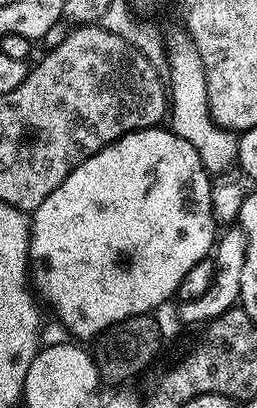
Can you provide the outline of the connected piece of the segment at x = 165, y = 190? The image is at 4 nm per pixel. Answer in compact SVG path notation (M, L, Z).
M158 127L155 129L144 129L123 135L115 143L103 147L91 159L87 159L43 203L38 209L32 210L31 228L29 231L29 267L31 270L31 285L38 298L46 297L49 305L53 308L55 316L61 320L61 325L69 333L74 333L77 337L89 337L96 339L100 337L104 329L110 329L115 323L119 323L128 317L134 317L140 313L153 313L164 303L168 297L172 298L176 294L179 283L183 283L183 275L195 267L195 263L206 260L214 252L215 222L213 219L213 204L211 195L213 185L211 184L211 174L206 169L205 164L199 159L199 151L187 143L179 135L173 133L172 128Z

